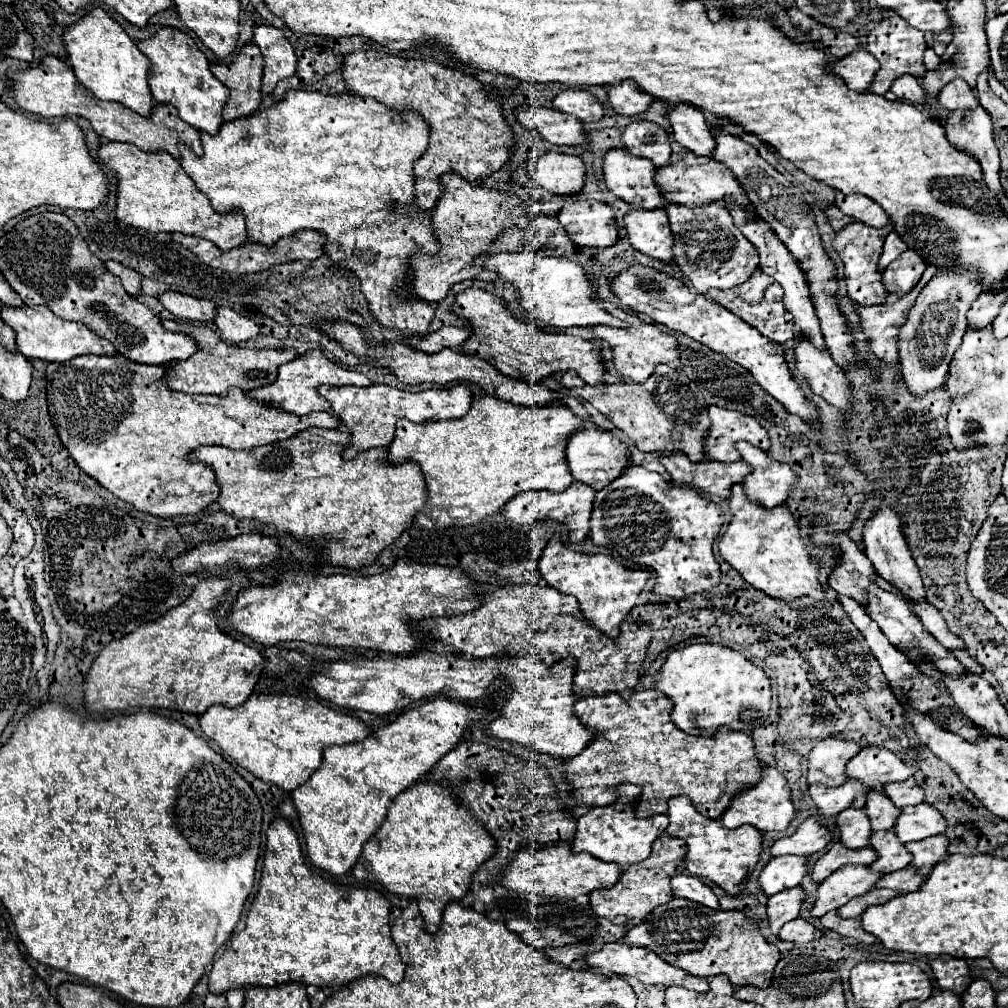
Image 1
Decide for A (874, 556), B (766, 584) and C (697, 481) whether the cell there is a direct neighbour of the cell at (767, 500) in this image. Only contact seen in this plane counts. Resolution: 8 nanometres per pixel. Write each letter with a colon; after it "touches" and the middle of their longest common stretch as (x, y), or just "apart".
A: apart
B: touches (756, 501)
C: touches (746, 475)

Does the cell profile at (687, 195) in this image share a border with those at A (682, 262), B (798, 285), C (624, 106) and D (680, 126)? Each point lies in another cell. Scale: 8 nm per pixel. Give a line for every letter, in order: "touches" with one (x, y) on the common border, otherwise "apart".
A: touches (697, 204)
B: touches (745, 209)
C: apart
D: touches (699, 154)

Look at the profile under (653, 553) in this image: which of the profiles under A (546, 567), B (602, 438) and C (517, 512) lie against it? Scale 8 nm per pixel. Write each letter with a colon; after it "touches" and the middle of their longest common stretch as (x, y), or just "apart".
A: touches (619, 561)
B: touches (614, 479)
C: touches (590, 513)

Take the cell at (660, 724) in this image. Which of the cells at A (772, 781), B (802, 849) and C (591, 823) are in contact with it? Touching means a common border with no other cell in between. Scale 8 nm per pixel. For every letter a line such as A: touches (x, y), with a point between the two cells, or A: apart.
A: touches (742, 789)
B: apart
C: touches (645, 817)

